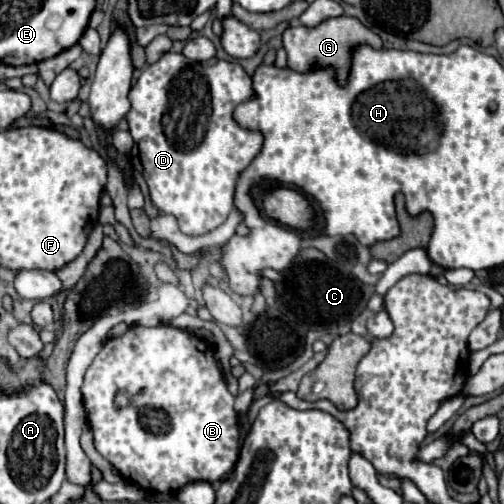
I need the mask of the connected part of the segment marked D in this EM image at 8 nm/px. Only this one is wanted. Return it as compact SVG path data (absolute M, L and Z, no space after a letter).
M167 52L155 64L147 66L129 92L131 110L127 112L127 122L135 140L133 164L149 186L151 202L161 214L175 216L181 232L187 236L207 234L227 220L233 210L235 184L263 146L261 132L245 130L233 118L237 104L251 98L255 98L251 76L241 68L241 64L217 58L193 62L175 52Z

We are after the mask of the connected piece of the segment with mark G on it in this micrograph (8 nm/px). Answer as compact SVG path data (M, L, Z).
M349 16L329 18L315 28L293 24L283 34L283 46L285 46L285 52L287 52L287 66L291 70L313 72L317 68L333 68L339 86L343 86L345 80L347 80L347 74L349 74L349 68L351 68L353 48L361 46L361 44L367 44L371 48L383 48L381 38L375 32L367 30L357 18L349 18Z

